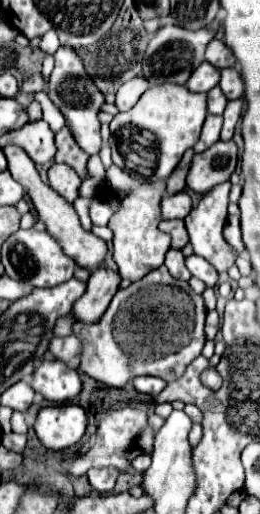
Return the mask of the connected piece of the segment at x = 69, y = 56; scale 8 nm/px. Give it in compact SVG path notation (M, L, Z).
M61 46L57 50L55 68L53 68L53 72L49 76L49 84L47 84L47 96L61 110L61 114L65 116L67 128L71 130L73 138L77 140L77 144L87 154L97 154L101 150L101 134L99 134L101 122L97 118L97 112L101 112L101 106L105 104L105 96L95 86L91 76L85 72L83 60L73 48L63 48Z

